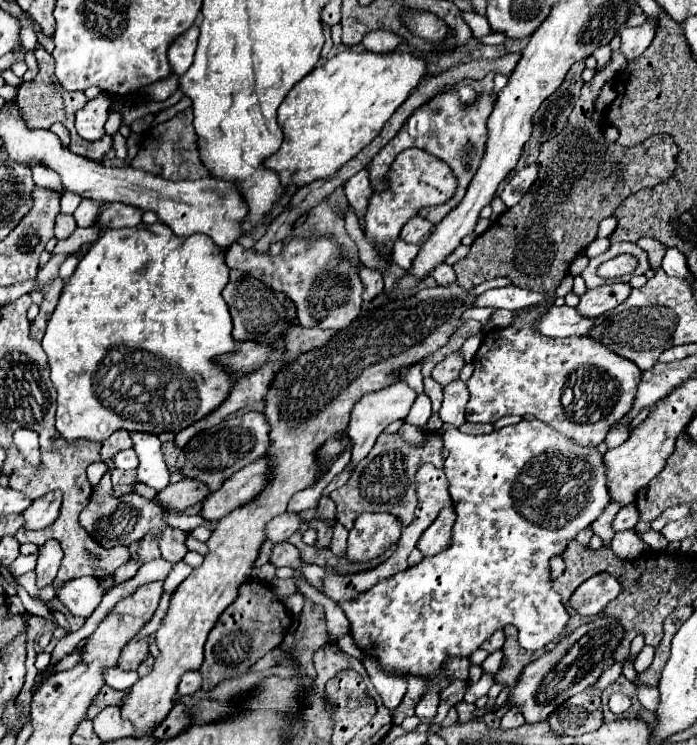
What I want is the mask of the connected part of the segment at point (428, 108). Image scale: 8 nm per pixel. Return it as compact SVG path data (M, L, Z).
M446 91L438 97L434 97L432 101L428 101L426 105L422 105L420 109L416 109L412 113L412 117L402 125L402 129L398 131L398 137L394 137L394 141L390 141L390 145L386 145L372 161L370 165L366 165L366 171L370 175L370 187L374 191L378 189L386 189L386 173L390 171L390 163L396 159L396 155L408 147L420 147L432 155L436 155L438 159L442 159L444 163L450 165L450 169L454 171L454 175L458 177L458 191L454 195L452 201L448 201L446 205L434 209L434 211L420 211L418 215L426 217L430 223L438 225L446 213L450 213L466 195L466 189L474 177L474 173L480 167L482 155L486 151L486 141L488 141L488 127L486 121L490 117L494 109L494 99L492 93L482 93L476 97L474 105L464 105L460 103L460 97L456 91Z

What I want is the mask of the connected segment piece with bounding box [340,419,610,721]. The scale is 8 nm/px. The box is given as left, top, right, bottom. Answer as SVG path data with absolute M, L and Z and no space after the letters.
M522 419L520 423L516 425L508 425L500 431L492 431L490 435L464 435L458 431L458 427L454 425L444 425L440 429L442 433L442 439L444 439L444 447L448 449L448 457L446 457L446 465L444 465L444 471L446 471L446 479L450 483L450 497L454 501L454 511L456 511L456 523L452 527L452 533L454 533L454 539L450 543L450 547L438 555L432 555L432 557L424 557L418 565L406 569L404 573L398 573L378 585L374 585L374 589L366 591L366 593L360 593L358 597L346 601L346 603L340 603L340 607L344 609L346 617L350 619L350 633L356 641L356 645L370 657L378 659L388 671L400 675L400 677L408 677L408 675L416 675L416 677L422 677L422 679L428 679L432 681L432 689L422 697L420 705L416 707L416 715L420 719L434 719L436 715L436 709L438 709L438 683L440 683L440 673L442 673L442 667L444 667L444 661L450 659L450 657L468 657L472 651L476 651L494 631L498 629L504 629L506 625L514 625L518 629L518 643L524 647L524 649L544 649L550 641L554 641L562 631L564 627L568 625L568 611L566 607L562 605L560 601L560 595L552 589L552 579L550 579L550 559L556 557L556 555L562 555L564 549L568 547L568 543L586 527L592 525L592 521L596 521L602 511L606 509L606 505L610 503L610 493L608 493L608 479L606 479L606 469L604 469L604 461L602 461L602 455L598 453L596 447L582 447L578 443L574 443L572 439L560 435L558 431L554 431L550 425L538 421L538 419L532 419L532 421L526 421Z

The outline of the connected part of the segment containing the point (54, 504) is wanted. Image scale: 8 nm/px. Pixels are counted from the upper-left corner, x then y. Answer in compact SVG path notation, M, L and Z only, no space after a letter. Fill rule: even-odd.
M50 491L44 497L36 499L22 515L24 515L24 527L26 529L44 529L52 525L52 521L60 515L60 505L62 505L62 493L60 491Z

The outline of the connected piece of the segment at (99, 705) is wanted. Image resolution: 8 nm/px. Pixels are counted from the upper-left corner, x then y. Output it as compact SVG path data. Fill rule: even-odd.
M104 685L104 687L100 689L98 697L92 701L92 705L90 705L90 709L88 709L88 717L94 719L104 707L108 707L108 705L120 705L124 699L126 699L126 691L114 691L112 687Z

